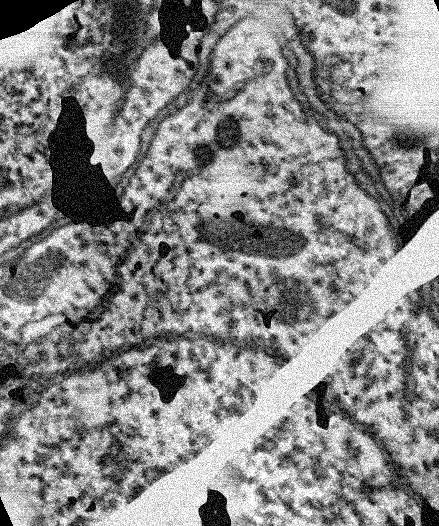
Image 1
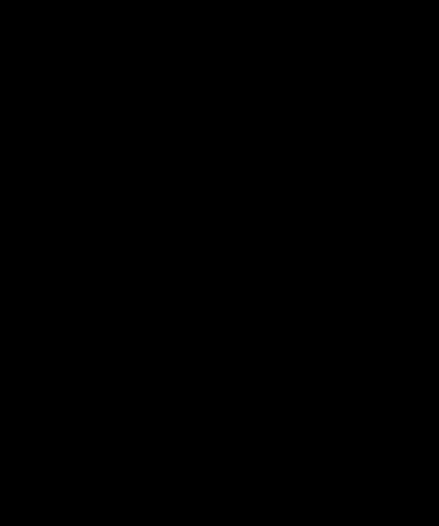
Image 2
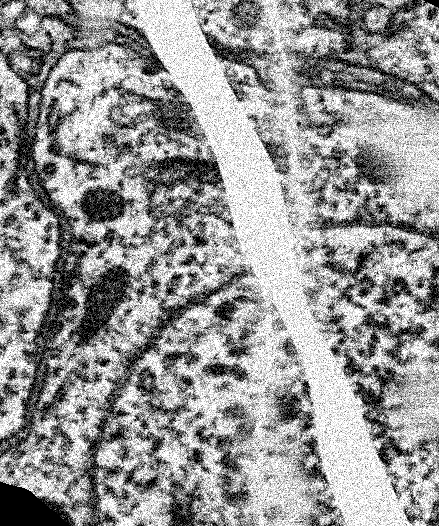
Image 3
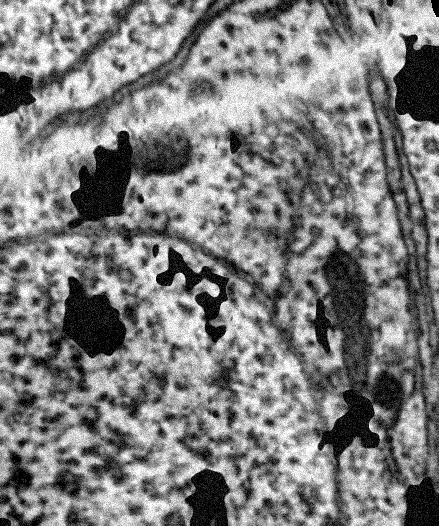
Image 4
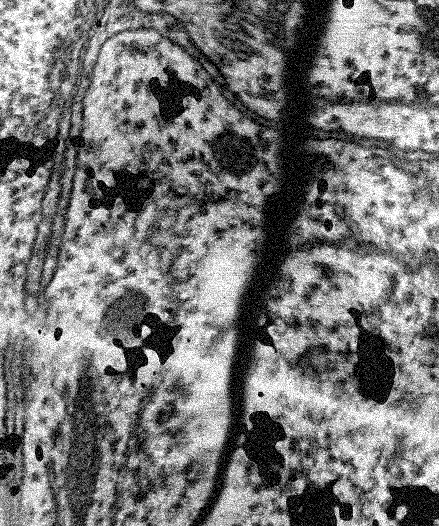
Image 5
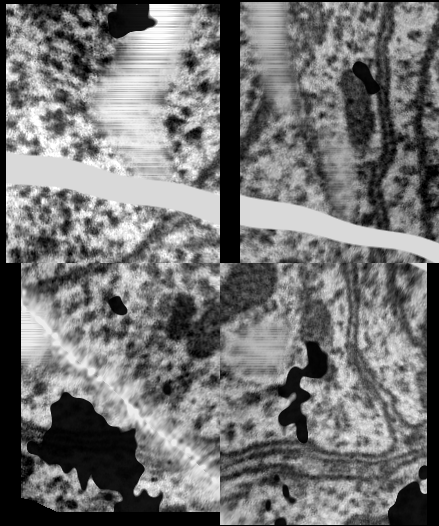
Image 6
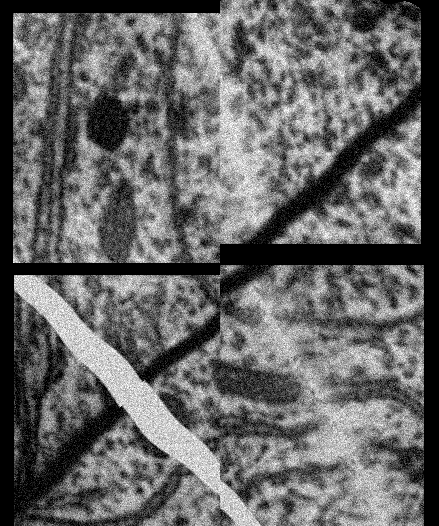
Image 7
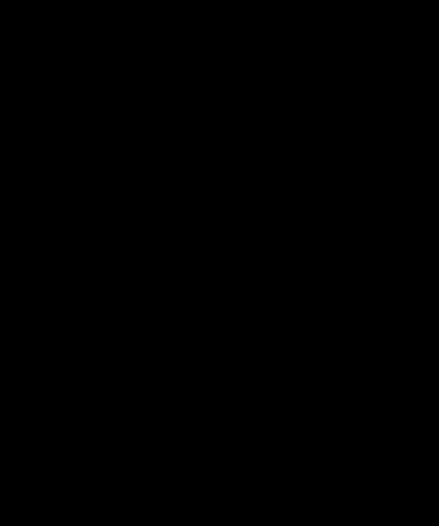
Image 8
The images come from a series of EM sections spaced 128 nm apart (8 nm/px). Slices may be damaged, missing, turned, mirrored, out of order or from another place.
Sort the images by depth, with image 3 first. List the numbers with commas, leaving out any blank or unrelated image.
3, 7, 4, 5, 6, 1

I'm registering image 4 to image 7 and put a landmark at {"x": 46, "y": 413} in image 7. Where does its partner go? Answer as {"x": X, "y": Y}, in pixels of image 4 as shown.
{"x": 372, "y": 124}

